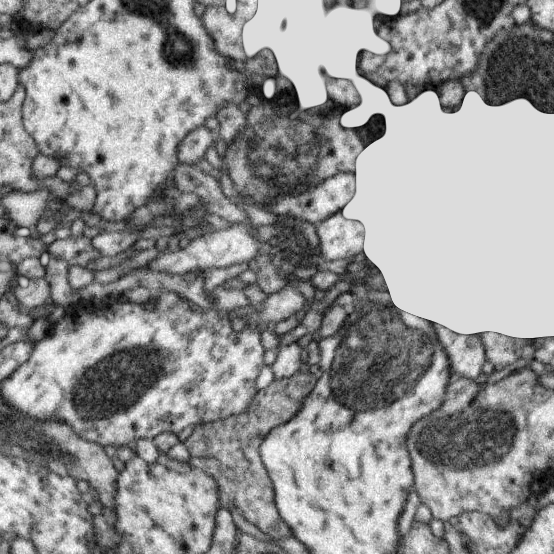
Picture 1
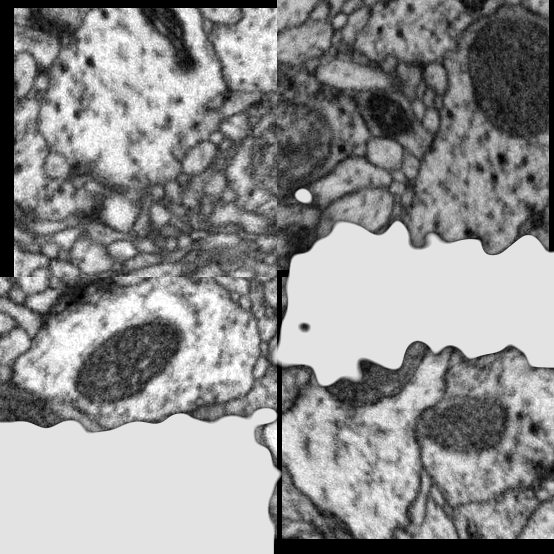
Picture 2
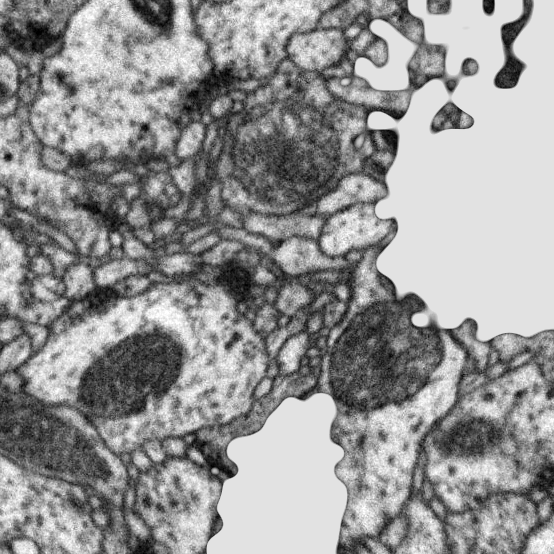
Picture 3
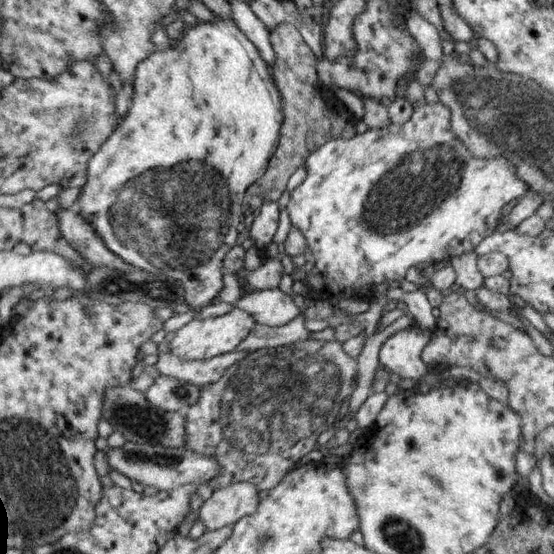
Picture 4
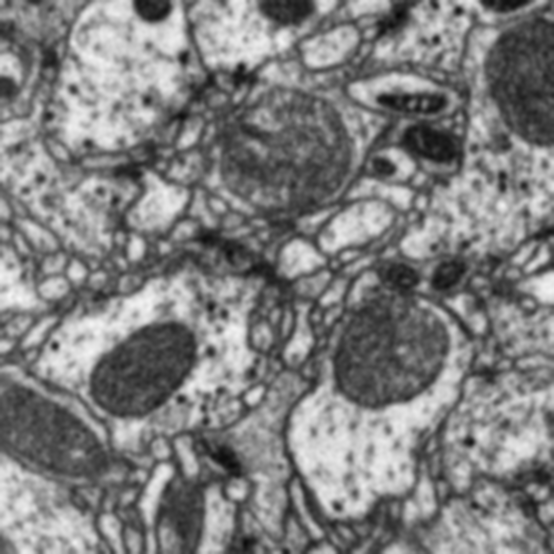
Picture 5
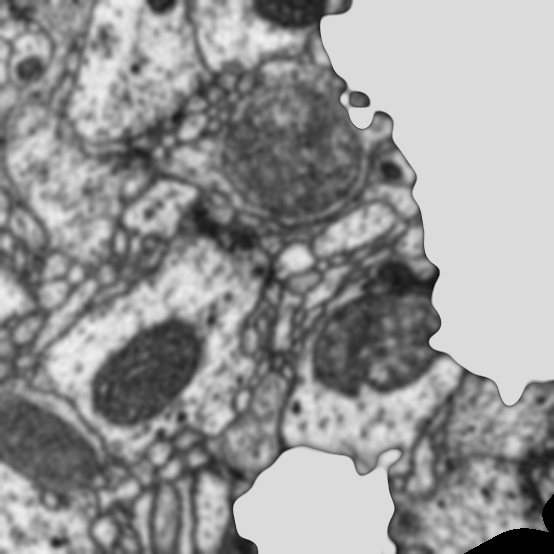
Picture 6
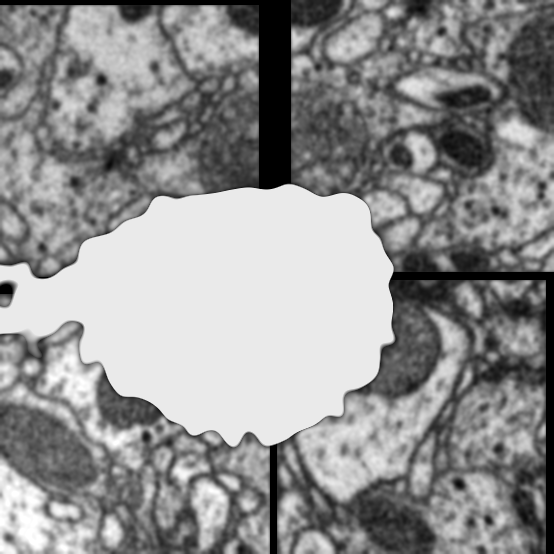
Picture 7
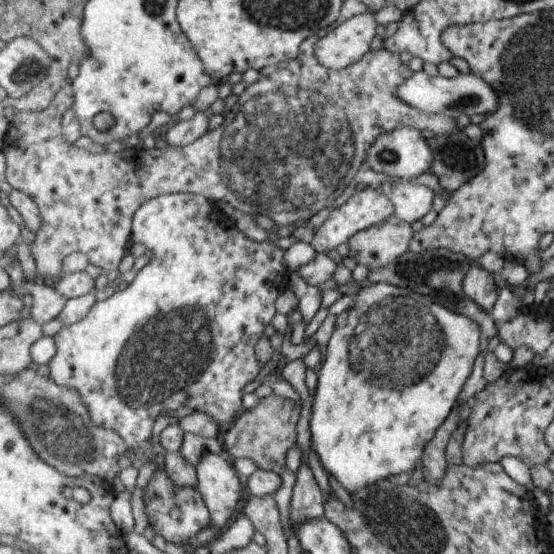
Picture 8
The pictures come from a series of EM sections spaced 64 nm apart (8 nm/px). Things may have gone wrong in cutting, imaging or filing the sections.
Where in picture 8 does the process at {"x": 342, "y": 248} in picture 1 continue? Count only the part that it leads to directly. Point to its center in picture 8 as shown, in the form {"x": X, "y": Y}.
{"x": 365, "y": 208}

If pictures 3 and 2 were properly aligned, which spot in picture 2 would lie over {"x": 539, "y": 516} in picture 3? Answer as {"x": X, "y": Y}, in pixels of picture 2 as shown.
{"x": 539, "y": 505}

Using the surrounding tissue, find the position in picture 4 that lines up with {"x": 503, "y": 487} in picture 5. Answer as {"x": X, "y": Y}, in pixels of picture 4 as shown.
{"x": 34, "y": 81}

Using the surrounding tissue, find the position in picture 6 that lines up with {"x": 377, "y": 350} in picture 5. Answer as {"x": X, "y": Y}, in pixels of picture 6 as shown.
{"x": 355, "y": 344}

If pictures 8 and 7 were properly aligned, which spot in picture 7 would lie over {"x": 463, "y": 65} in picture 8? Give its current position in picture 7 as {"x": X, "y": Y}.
{"x": 476, "y": 59}

